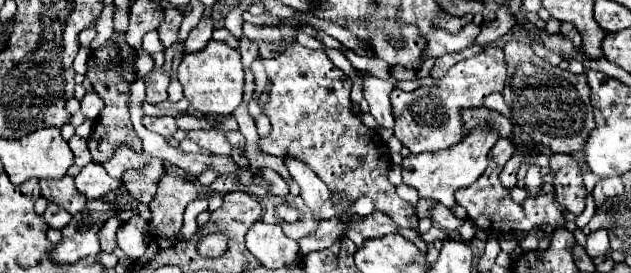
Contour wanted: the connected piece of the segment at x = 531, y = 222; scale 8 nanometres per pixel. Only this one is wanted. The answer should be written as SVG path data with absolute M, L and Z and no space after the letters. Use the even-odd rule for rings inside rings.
M501 138L497 140L495 148L489 152L489 166L487 170L481 174L481 178L463 188L457 190L455 198L457 204L461 204L467 210L467 216L475 222L477 228L485 230L485 232L495 232L495 234L507 234L507 232L517 232L517 230L531 230L537 224L549 224L549 226L563 226L565 218L563 218L563 206L559 206L559 202L555 202L555 194L545 194L539 198L525 198L521 204L513 202L507 188L499 182L499 172L502 171L507 161L511 158L511 154L515 152L515 146Z

